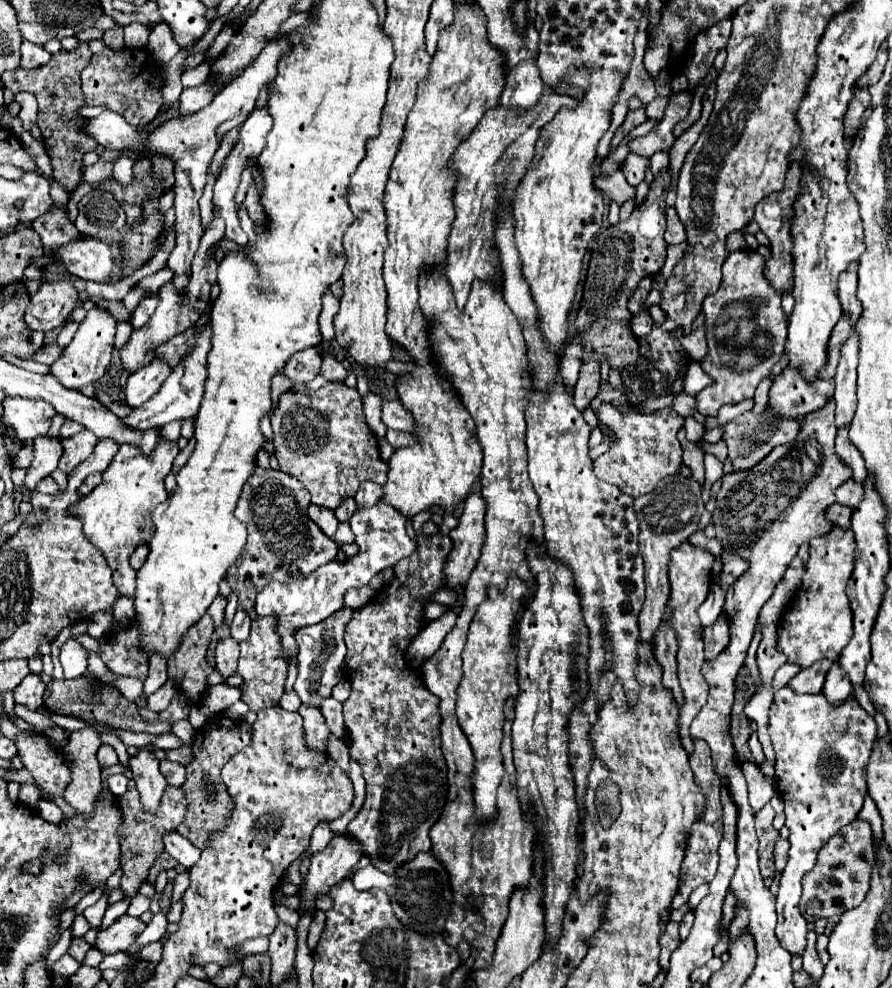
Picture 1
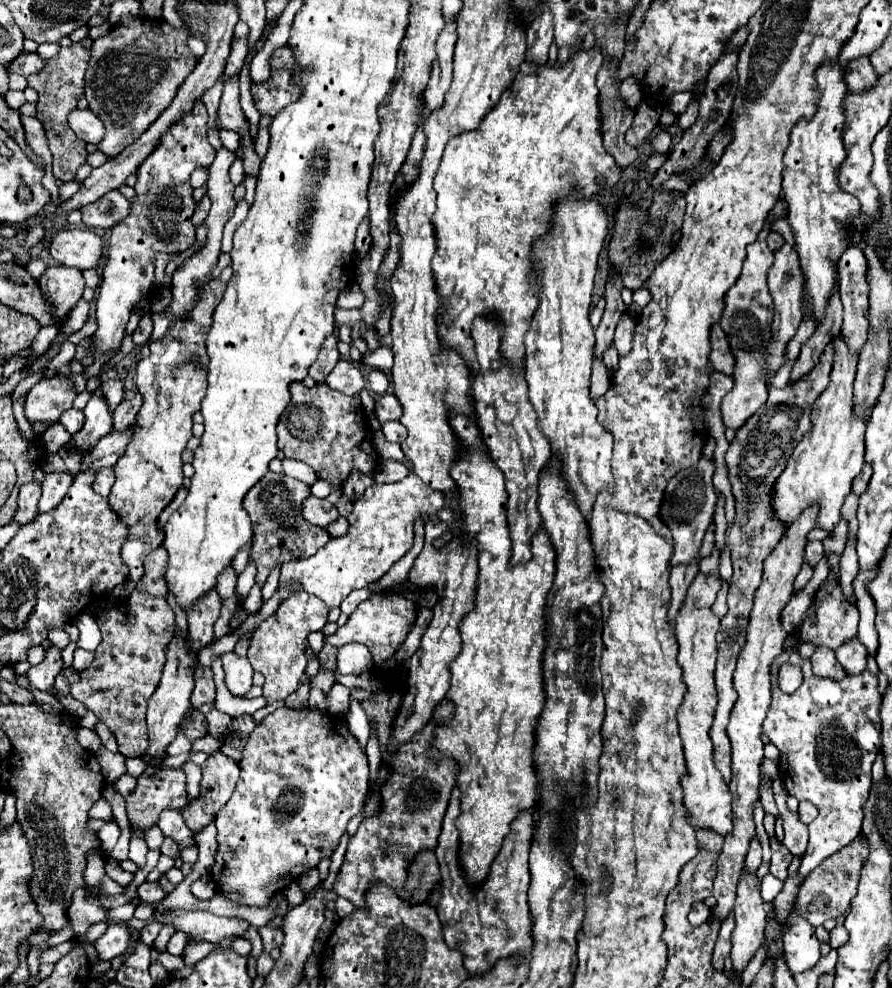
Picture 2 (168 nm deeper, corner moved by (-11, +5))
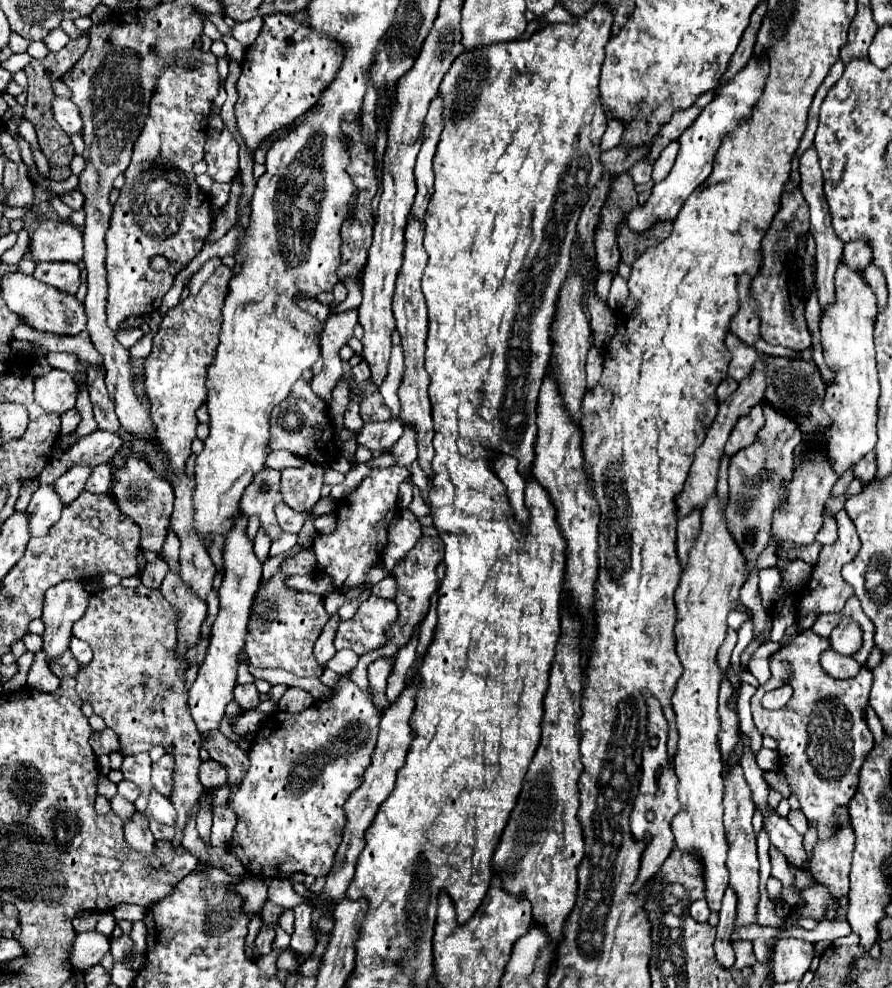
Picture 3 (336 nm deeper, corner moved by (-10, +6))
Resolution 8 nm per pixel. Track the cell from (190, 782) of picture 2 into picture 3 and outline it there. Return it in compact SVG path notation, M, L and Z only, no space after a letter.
M195 805L193 807L193 811L191 811L191 817L189 817L189 821L187 821L187 825L185 825L185 831L183 831L183 847L187 847L187 851L189 853L195 853L195 855L201 855L203 853L203 849L207 847L201 839L199 839L199 833L195 831L195 815L197 815L197 809L199 809L199 805Z

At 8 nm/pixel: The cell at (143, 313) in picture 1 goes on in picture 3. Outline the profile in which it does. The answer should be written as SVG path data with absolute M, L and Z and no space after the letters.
M121 329L117 333L117 341L123 345L123 347L133 347L139 339L143 337L143 331L141 329Z

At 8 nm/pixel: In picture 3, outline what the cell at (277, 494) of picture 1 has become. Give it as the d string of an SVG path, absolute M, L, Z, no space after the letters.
M263 469L259 471L259 475L255 475L255 479L251 481L251 485L245 489L243 497L241 497L241 509L247 515L259 515L261 517L261 527L273 537L277 539L281 535L281 529L275 521L275 505L281 501L281 491L279 491L279 471L273 469Z

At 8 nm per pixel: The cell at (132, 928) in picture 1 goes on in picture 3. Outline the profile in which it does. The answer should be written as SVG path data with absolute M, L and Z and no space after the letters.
M99 931L77 933L75 943L71 943L69 959L75 971L85 971L91 965L97 965L99 959L109 951L109 937Z

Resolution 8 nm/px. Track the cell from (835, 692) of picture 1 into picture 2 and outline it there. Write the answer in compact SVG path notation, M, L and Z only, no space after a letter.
M858 638L842 644L836 650L836 660L842 664L842 668L846 670L848 676L856 676L858 672L866 670L866 660L868 660L868 652L866 648L858 642Z

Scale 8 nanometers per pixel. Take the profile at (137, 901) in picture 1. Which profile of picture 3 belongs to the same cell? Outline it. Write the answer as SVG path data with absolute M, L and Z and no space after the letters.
M135 921L135 923L133 923L133 929L131 929L131 935L129 935L135 949L131 949L131 953L129 953L125 959L135 957L135 955L143 955L143 953L145 953L145 935L147 935L145 925L143 925L141 921Z

